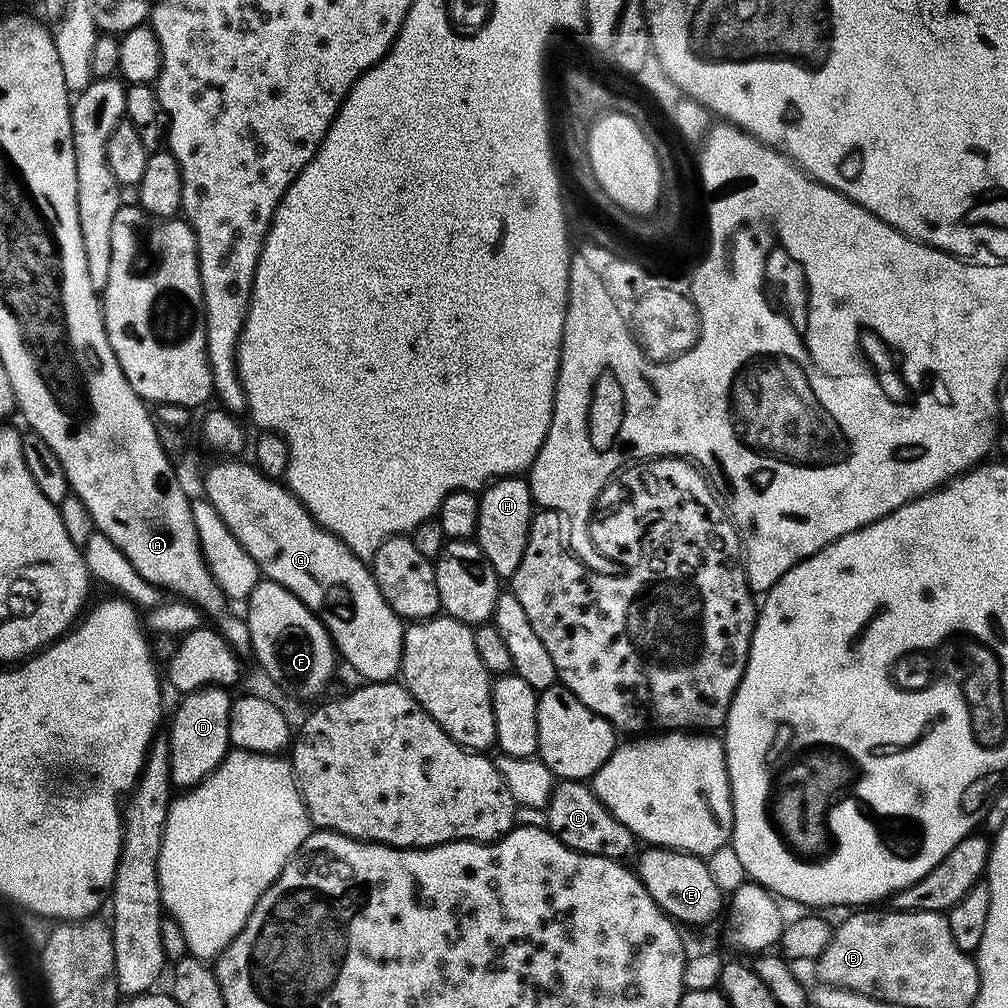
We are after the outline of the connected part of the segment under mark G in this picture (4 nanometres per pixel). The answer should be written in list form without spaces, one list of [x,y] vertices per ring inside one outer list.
[[[224,460],[208,472],[204,492],[217,512],[219,523],[225,524],[230,534],[254,558],[261,577],[278,582],[294,594],[312,612],[319,615],[325,630],[332,636],[339,659],[344,660],[364,682],[392,682],[397,679],[404,649],[405,621],[382,598],[372,569],[332,532],[327,532],[304,508],[304,504],[283,483],[268,479],[259,468],[240,460]]]

